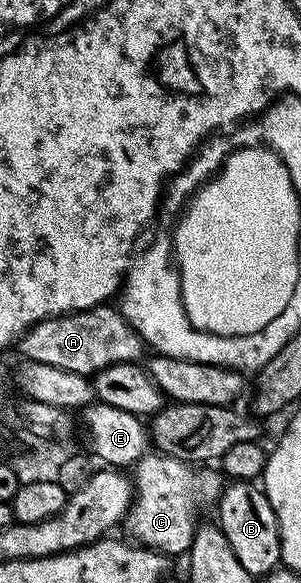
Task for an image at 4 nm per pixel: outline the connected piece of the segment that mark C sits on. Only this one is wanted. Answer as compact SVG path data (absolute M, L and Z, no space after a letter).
M144 455L133 467L135 498L131 501L125 520L125 528L132 535L128 536L136 544L152 548L168 557L186 556L196 542L195 522L199 519L199 510L210 503L212 506L225 486L218 470L203 470L207 469L200 469L169 455Z

